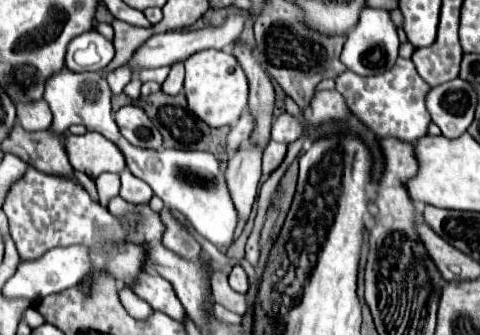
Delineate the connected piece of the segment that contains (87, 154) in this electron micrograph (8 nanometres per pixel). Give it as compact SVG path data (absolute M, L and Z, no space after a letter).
M93 131L85 135L67 133L63 145L73 169L89 175L91 179L105 171L121 173L125 169L123 153L117 149L117 145L109 143L99 133Z

